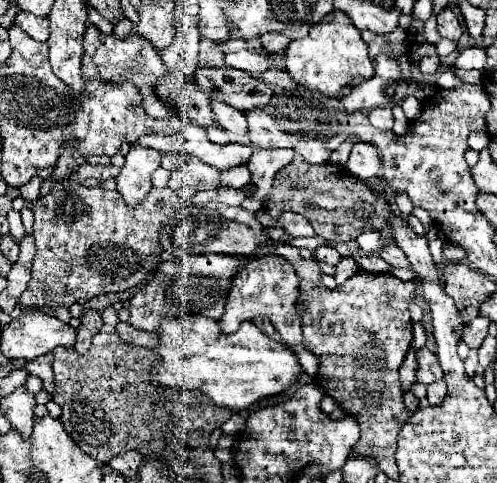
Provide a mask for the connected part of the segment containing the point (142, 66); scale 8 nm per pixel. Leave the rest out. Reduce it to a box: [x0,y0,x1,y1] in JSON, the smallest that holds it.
[92,33,178,119]

